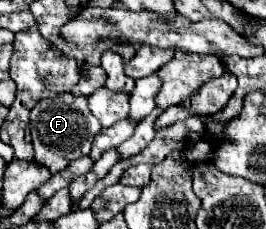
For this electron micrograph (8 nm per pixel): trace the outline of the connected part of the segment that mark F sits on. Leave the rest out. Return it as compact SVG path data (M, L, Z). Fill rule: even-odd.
M58 94L56 98L48 98L36 104L30 128L36 152L34 158L52 174L64 170L72 160L90 154L92 140L102 130L100 120L88 110L88 98L74 94Z

